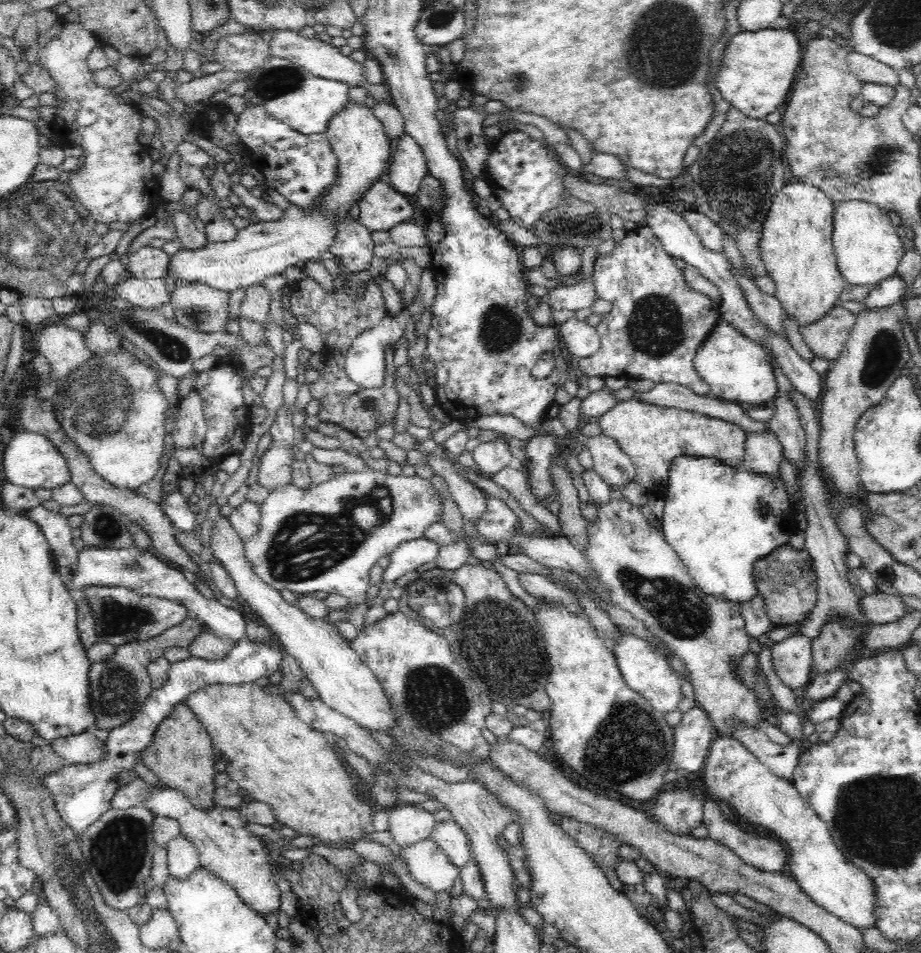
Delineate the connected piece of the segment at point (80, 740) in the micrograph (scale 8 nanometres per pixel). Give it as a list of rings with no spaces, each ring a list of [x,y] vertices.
[[[88,732],[56,738],[51,740],[50,744],[64,760],[65,765],[94,763],[103,755],[104,742]]]

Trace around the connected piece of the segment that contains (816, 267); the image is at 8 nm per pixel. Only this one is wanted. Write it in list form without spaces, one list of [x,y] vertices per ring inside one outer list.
[[[795,180],[785,185],[773,196],[771,206],[762,224],[759,238],[759,252],[766,267],[767,275],[776,282],[776,299],[784,306],[788,314],[794,316],[798,324],[813,324],[820,321],[838,302],[846,280],[837,267],[837,258],[833,249],[834,206],[836,203],[826,197],[822,189],[814,185],[797,184]]]

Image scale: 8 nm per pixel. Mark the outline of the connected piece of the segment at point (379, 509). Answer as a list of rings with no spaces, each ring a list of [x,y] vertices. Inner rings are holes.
[[[368,470],[368,472],[346,472],[346,474],[336,474],[334,478],[327,479],[327,482],[312,484],[306,488],[298,488],[290,483],[280,484],[270,488],[271,492],[267,498],[260,504],[260,526],[256,534],[244,543],[246,559],[254,566],[254,572],[262,579],[262,582],[273,586],[276,590],[292,591],[300,595],[311,595],[312,592],[326,592],[326,594],[338,593],[346,596],[350,603],[355,605],[368,602],[366,591],[370,582],[368,573],[370,569],[377,564],[377,561],[389,556],[402,544],[402,542],[411,542],[424,537],[426,528],[435,523],[443,523],[443,502],[439,494],[434,489],[430,480],[420,478],[420,476],[392,475],[388,472],[378,470]]]

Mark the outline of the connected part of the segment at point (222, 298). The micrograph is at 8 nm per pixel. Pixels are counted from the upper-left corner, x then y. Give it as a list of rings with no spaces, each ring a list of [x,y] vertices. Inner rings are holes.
[[[178,280],[169,304],[180,326],[194,332],[210,333],[225,330],[229,297],[226,291]]]

